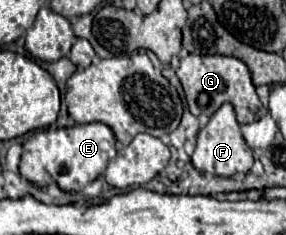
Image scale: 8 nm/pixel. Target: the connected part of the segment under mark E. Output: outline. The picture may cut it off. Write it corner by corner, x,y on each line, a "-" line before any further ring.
91,122
69,128
47,128
32,133
23,144
23,154
19,163
20,175
33,182
33,167
42,165
54,180
54,175
66,166
66,191
81,191
81,188
99,178
109,160
117,154
115,136
109,126

